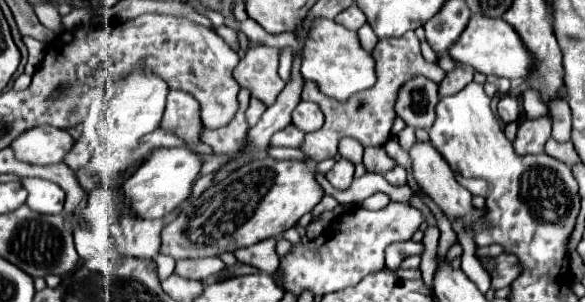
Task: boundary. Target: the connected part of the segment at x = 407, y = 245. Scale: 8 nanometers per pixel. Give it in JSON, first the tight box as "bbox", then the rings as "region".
{"bbox":[385,241,423,269],"region":[[[401,241],[401,243],[393,243],[387,247],[385,251],[385,267],[389,269],[397,269],[399,263],[409,257],[409,255],[421,255],[423,253],[423,243],[415,243],[415,241]]]}

